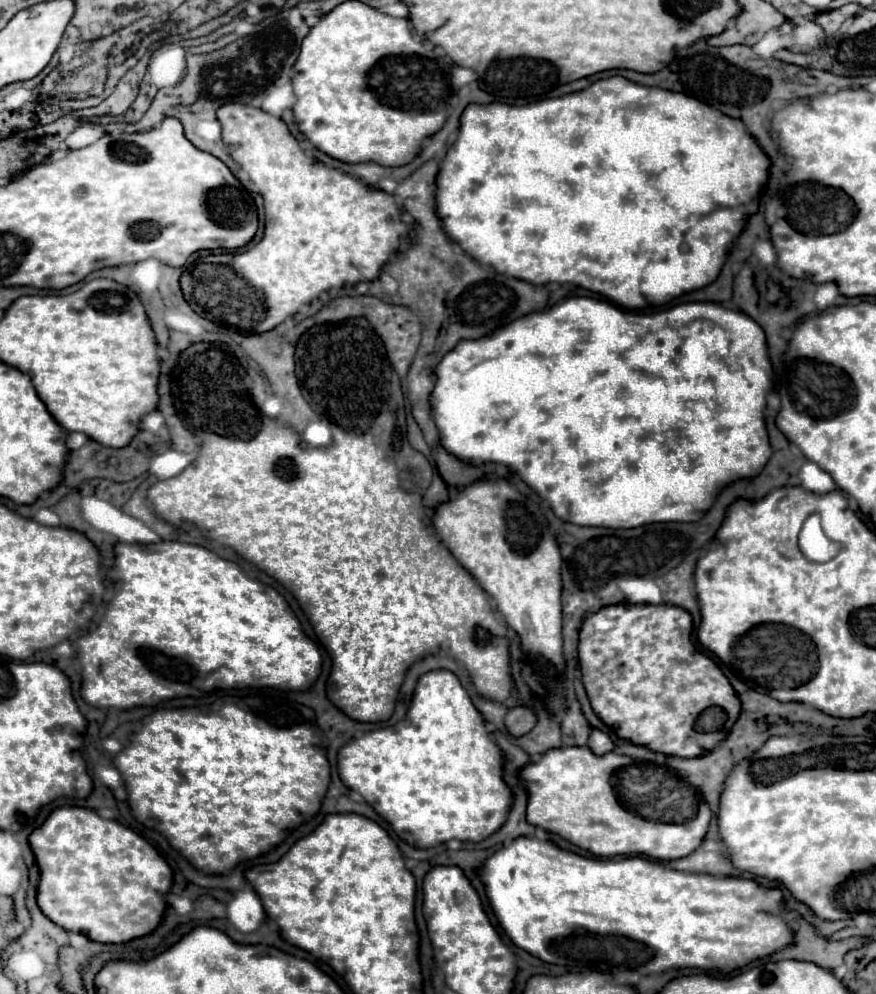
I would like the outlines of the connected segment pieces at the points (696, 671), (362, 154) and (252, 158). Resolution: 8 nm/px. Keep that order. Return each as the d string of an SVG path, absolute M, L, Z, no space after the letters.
M612 604L584 618L578 634L578 662L582 682L588 692L592 710L614 732L638 746L646 746L654 752L680 758L696 758L708 754L722 742L726 732L702 734L694 730L694 720L708 706L730 708L728 714L740 710L740 700L732 690L722 670L704 654L700 654L692 640L692 618L680 606L670 604Z
M342 2L324 14L302 40L294 70L296 126L320 152L340 162L402 166L420 152L420 140L438 132L448 118L452 86L442 64L436 64L434 54L412 36L406 18L392 18L364 2Z
M228 102L224 106L220 106L216 110L216 116L218 116L218 122L222 124L222 140L224 144L230 148L230 156L232 160L238 164L240 170L238 174L234 174L240 181L244 189L246 190L246 181L251 181L258 186L258 192L260 196L264 198L264 212L266 212L266 218L264 218L264 238L250 250L246 252L240 252L240 254L218 254L218 256L206 256L206 258L198 258L188 270L182 272L180 276L180 288L182 288L182 294L186 298L186 302L190 304L190 308L200 314L202 318L210 320L210 322L216 322L220 326L226 326L226 328L232 328L236 332L242 332L242 334L256 334L256 332L268 332L272 328L276 328L278 324L282 324L288 316L296 314L298 308L302 304L308 304L312 300L316 300L320 296L320 292L324 290L330 290L330 288L342 288L344 284L358 284L358 282L370 282L374 280L378 274L380 274L380 268L382 264L388 262L388 256L392 252L398 250L400 246L400 236L406 236L412 232L412 226L404 224L402 222L402 212L398 212L398 206L394 202L394 198L382 190L370 190L368 186L364 186L360 180L348 176L348 174L342 174L334 168L326 168L322 162L316 162L314 158L306 156L298 144L298 140L288 132L288 126L276 118L276 116L270 116L268 112L260 110L260 108L254 108L250 104L238 104L238 102Z

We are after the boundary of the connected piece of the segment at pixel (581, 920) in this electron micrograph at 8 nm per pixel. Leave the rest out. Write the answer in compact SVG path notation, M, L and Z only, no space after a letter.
M516 838L510 846L500 848L490 858L484 860L482 868L478 870L478 878L484 884L486 898L494 910L494 916L506 936L512 940L514 946L526 950L528 954L540 958L548 964L566 966L570 970L584 970L584 972L612 972L612 970L636 970L638 974L658 974L672 968L698 968L698 970L720 970L730 972L734 968L742 968L752 960L766 958L772 952L786 948L786 942L790 942L790 928L782 920L782 892L778 888L766 890L754 880L742 880L742 878L720 878L710 874L690 874L690 872L678 872L672 868L666 868L658 862L640 858L640 856L628 856L618 860L600 860L600 858L584 858L574 852L560 850L552 842L538 840L538 838Z

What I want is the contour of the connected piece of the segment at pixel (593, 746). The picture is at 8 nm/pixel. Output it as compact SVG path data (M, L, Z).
M592 730L592 732L590 732L590 738L588 738L588 748L590 748L594 754L602 756L602 754L608 754L608 752L614 750L614 742L610 740L610 736L608 736L606 732L602 732L602 730Z

